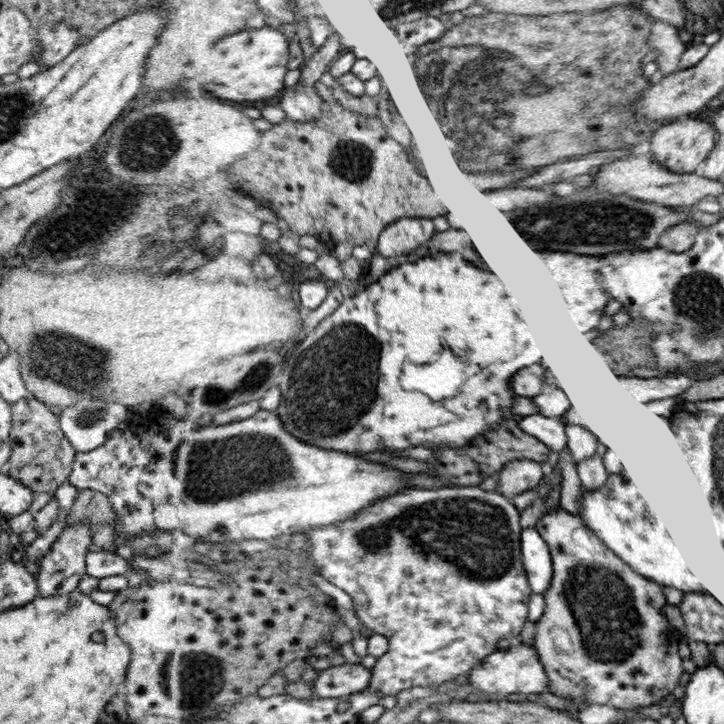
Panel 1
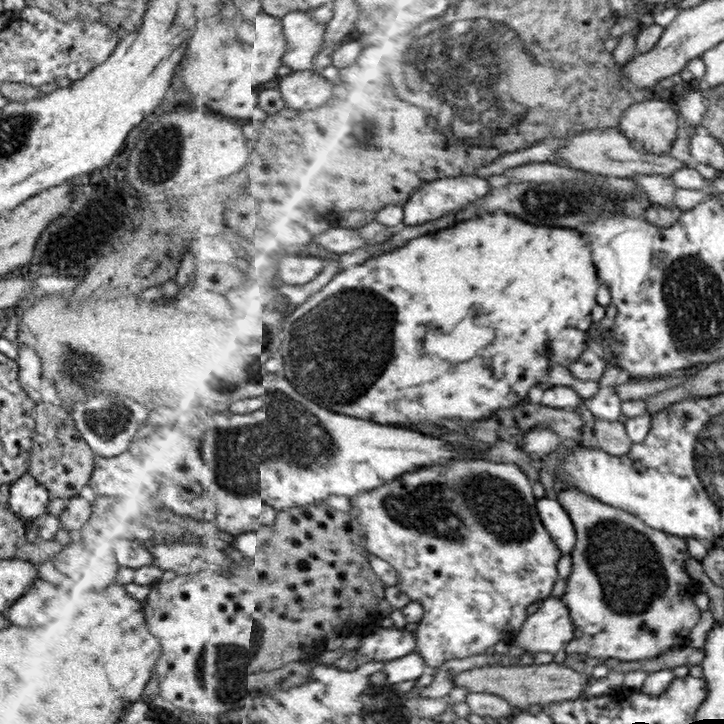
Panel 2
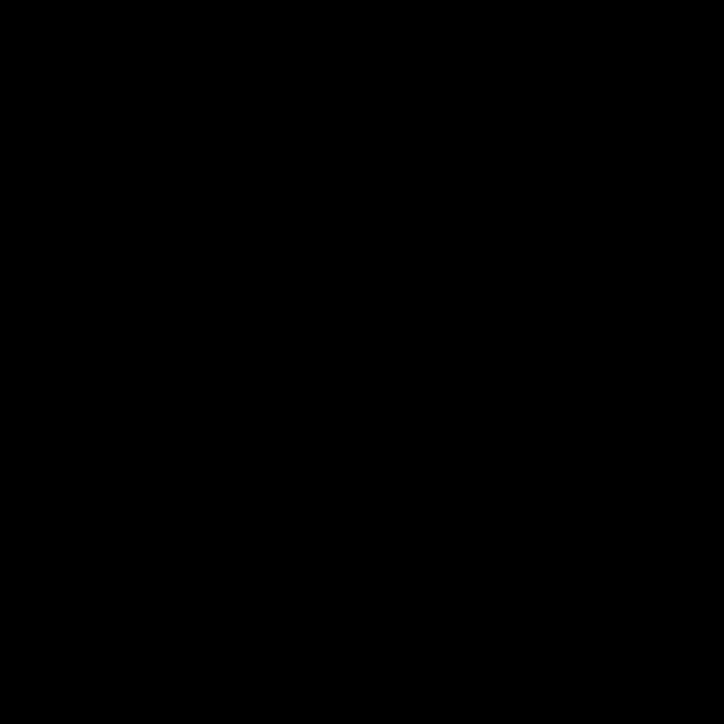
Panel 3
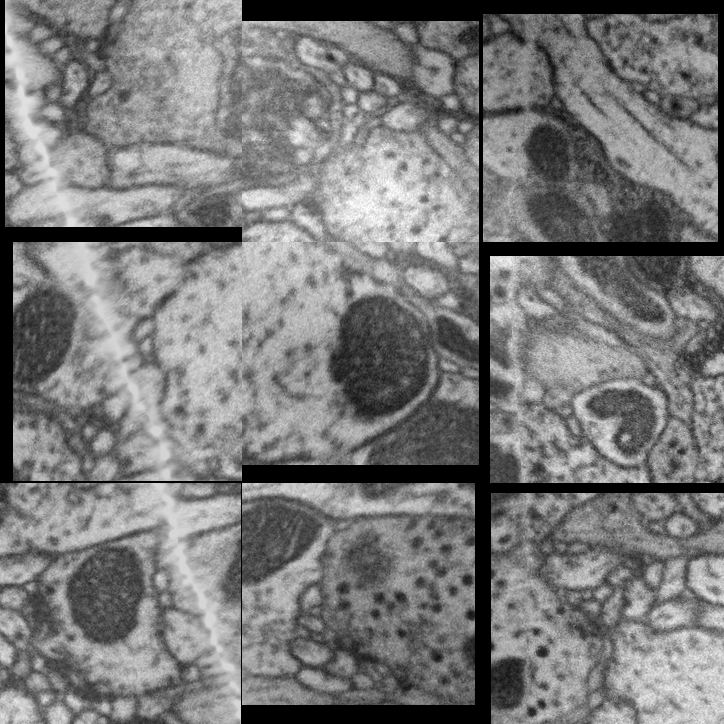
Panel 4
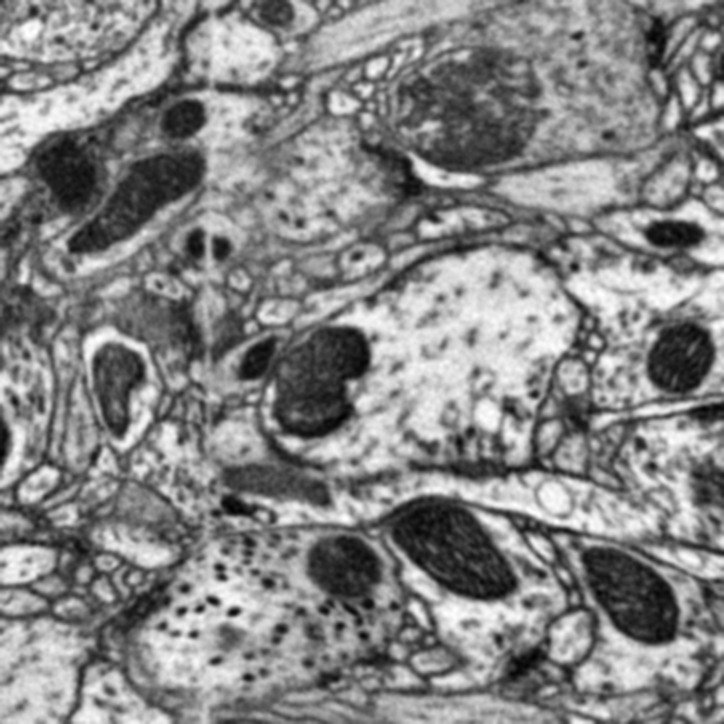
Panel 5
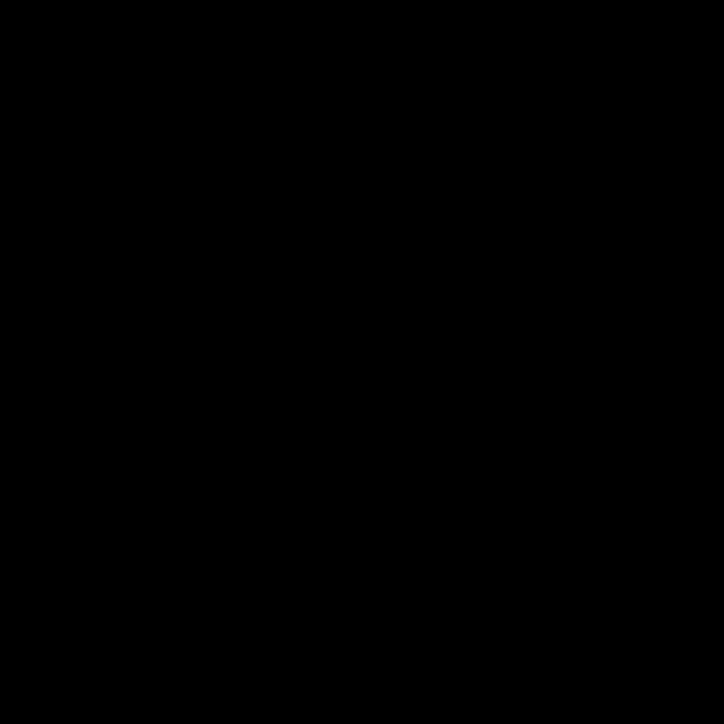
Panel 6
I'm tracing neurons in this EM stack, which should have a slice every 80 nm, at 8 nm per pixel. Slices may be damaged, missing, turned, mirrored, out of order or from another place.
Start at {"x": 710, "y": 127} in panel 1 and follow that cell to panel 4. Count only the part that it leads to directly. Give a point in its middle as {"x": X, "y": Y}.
{"x": 79, "y": 158}

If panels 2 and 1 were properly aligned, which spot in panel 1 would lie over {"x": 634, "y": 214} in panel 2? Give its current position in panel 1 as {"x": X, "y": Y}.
{"x": 646, "y": 238}

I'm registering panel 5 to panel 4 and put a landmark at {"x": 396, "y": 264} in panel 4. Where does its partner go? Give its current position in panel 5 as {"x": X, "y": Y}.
{"x": 320, "y": 291}

